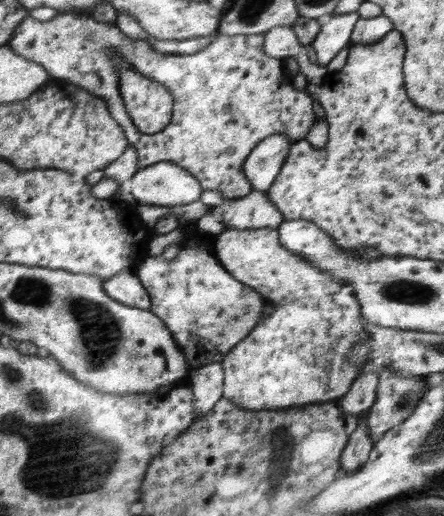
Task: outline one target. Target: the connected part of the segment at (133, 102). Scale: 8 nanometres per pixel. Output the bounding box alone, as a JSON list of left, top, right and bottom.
[109,47,175,134]

